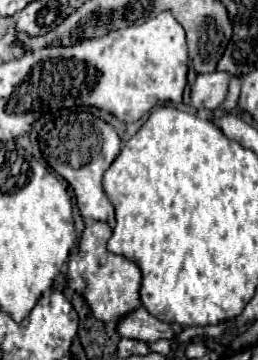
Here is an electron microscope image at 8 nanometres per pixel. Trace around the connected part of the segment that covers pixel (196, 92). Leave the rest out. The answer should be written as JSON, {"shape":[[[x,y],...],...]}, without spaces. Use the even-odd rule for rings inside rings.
{"shape":[[[212,71],[198,75],[196,83],[192,85],[192,105],[196,109],[208,109],[208,105],[222,105],[228,93],[230,75],[222,71]]]}

